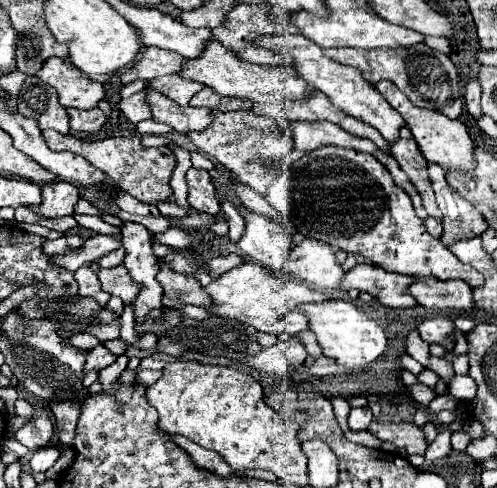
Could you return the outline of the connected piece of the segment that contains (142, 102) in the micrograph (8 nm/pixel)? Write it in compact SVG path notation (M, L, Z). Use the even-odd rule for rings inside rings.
M138 92L138 94L122 100L122 102L120 102L120 110L124 112L124 116L126 116L132 124L138 124L138 122L142 122L142 120L146 120L146 118L152 116L150 106L146 104L146 94L144 94L144 92Z

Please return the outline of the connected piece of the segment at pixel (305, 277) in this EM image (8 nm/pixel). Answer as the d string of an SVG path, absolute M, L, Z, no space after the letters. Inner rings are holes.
M302 240L288 254L288 274L318 290L338 290L344 268L338 264L334 250L318 240Z

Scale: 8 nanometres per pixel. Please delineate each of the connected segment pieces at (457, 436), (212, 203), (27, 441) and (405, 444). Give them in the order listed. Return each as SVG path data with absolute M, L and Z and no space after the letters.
M464 430L452 432L452 448L454 448L454 450L462 452L462 450L466 450L466 446L468 446L468 444L470 444L470 438L466 436L466 432L464 432Z
M190 168L186 172L186 184L188 184L188 202L196 212L204 212L212 216L220 212L220 202L216 198L212 178L206 170Z
M36 416L32 420L28 420L18 432L16 438L30 450L36 452L44 446L48 446L48 442L52 442L54 436L54 424L48 416Z
M372 422L368 428L374 436L378 436L384 442L392 442L398 450L404 450L406 456L412 454L424 454L428 448L426 434L420 426L414 422L398 422L398 424L378 424Z

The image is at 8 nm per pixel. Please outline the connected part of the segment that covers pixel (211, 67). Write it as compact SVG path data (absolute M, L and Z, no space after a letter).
M212 40L212 44L204 48L204 56L198 56L196 60L186 60L184 72L180 74L186 80L202 82L204 86L212 88L220 96L236 96L240 100L252 100L256 104L274 104L274 102L284 102L288 98L300 100L310 88L296 74L292 66L258 66L258 64L240 60L216 40Z

